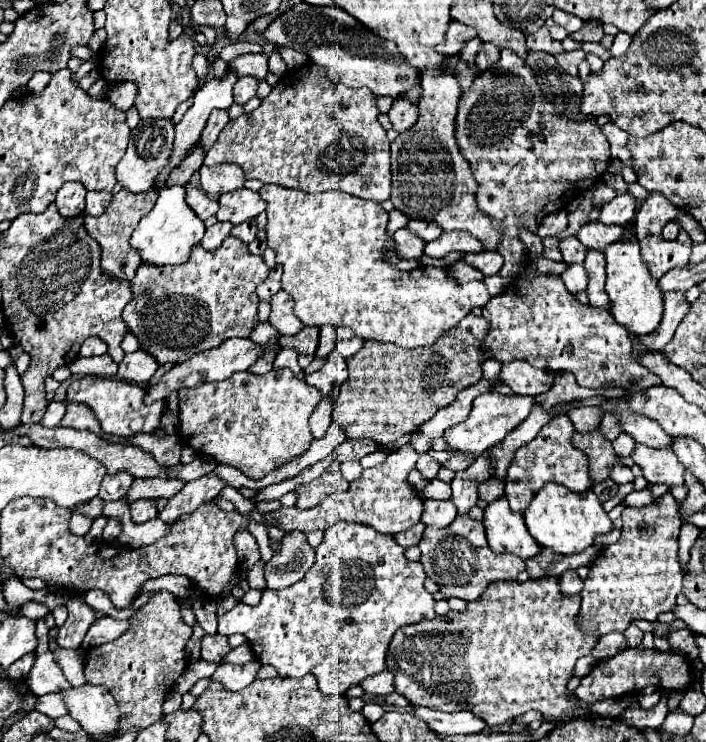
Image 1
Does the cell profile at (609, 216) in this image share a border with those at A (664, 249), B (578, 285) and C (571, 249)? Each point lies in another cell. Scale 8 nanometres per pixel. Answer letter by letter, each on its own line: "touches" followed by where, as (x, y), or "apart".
A: touches (635, 213)
B: apart
C: apart

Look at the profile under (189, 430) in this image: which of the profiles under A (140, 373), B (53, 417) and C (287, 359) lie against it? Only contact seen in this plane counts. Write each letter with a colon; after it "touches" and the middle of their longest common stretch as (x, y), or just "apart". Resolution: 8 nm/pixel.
A: apart
B: apart
C: touches (283, 367)

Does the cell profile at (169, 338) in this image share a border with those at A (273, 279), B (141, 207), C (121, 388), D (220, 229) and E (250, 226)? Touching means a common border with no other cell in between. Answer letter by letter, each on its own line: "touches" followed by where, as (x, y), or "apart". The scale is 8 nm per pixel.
A: touches (259, 283)
B: touches (134, 272)
C: apart
D: touches (216, 248)
E: touches (239, 239)

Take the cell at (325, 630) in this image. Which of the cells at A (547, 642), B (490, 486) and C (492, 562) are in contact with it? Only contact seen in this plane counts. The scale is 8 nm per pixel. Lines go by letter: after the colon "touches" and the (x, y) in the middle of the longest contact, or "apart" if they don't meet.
A: touches (397, 630)
B: apart
C: touches (423, 568)

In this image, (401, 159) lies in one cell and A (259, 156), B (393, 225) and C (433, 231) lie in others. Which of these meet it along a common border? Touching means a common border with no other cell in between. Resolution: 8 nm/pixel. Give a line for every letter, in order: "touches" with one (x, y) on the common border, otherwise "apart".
A: touches (391, 170)
B: touches (402, 213)
C: touches (428, 222)

